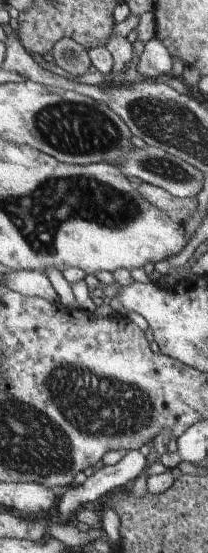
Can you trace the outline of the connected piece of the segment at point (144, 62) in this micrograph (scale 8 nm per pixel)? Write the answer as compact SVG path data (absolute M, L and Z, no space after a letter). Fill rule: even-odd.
M153 37L144 43L144 51L139 58L137 71L148 81L159 75L170 75L171 55L159 39Z

